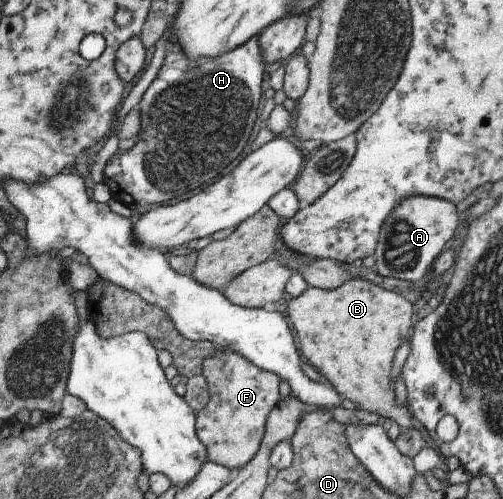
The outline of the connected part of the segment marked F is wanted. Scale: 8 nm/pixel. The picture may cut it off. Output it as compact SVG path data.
M222 348L212 355L208 355L203 361L202 375L205 376L209 386L210 399L206 407L196 413L196 433L206 446L208 461L238 470L248 464L258 451L270 410L274 409L281 399L278 393L281 377L255 366L254 363L235 351Z

